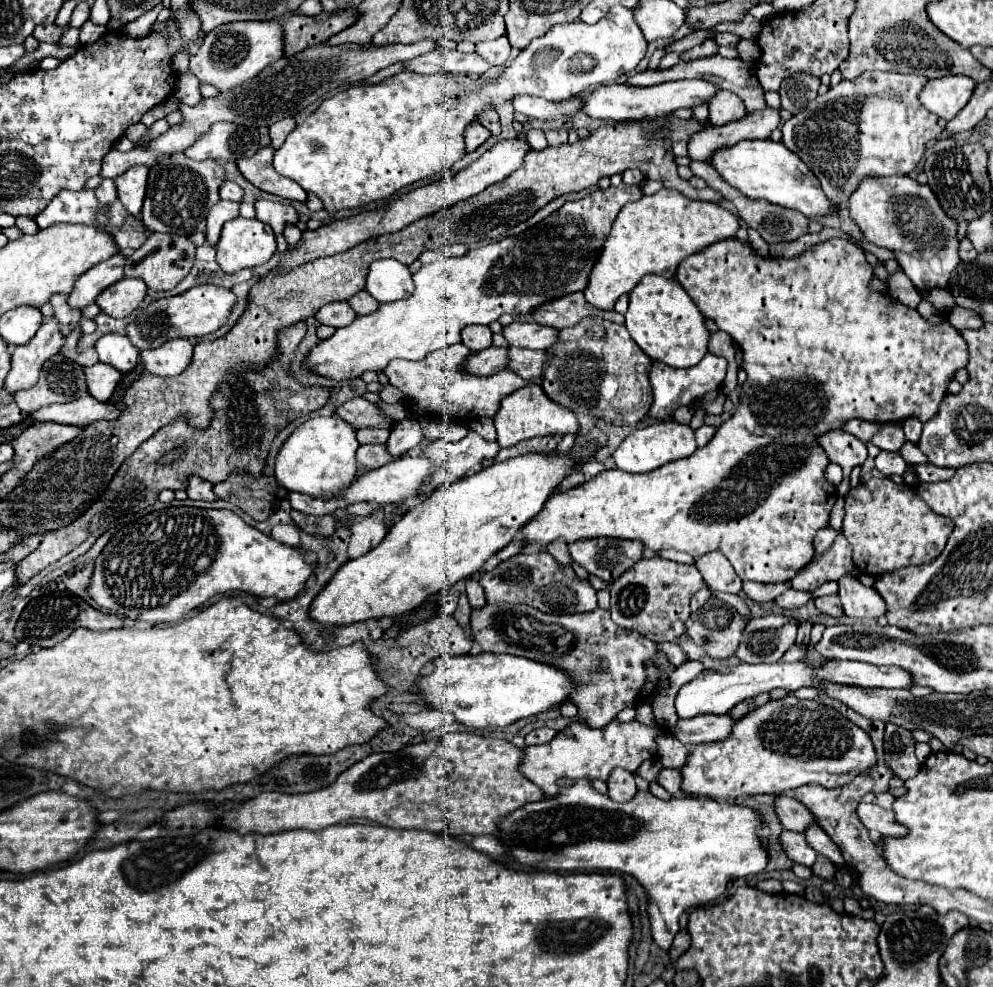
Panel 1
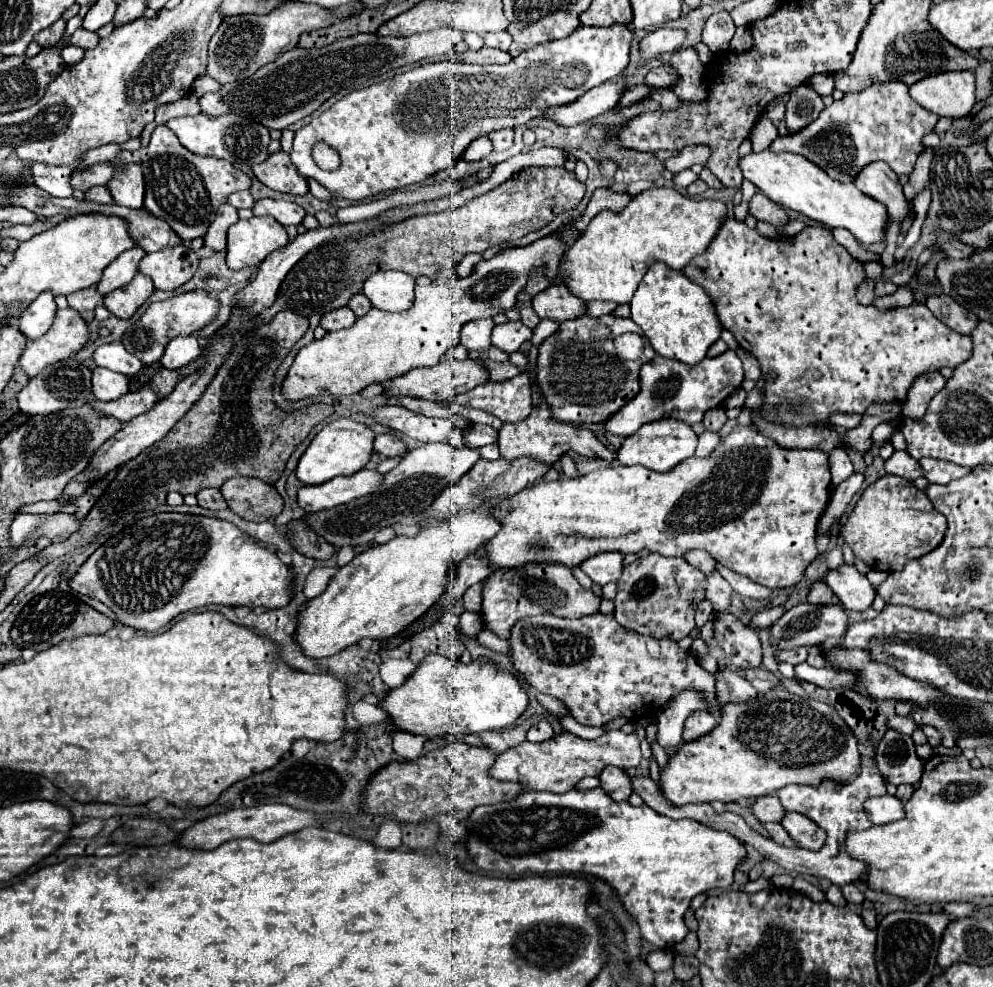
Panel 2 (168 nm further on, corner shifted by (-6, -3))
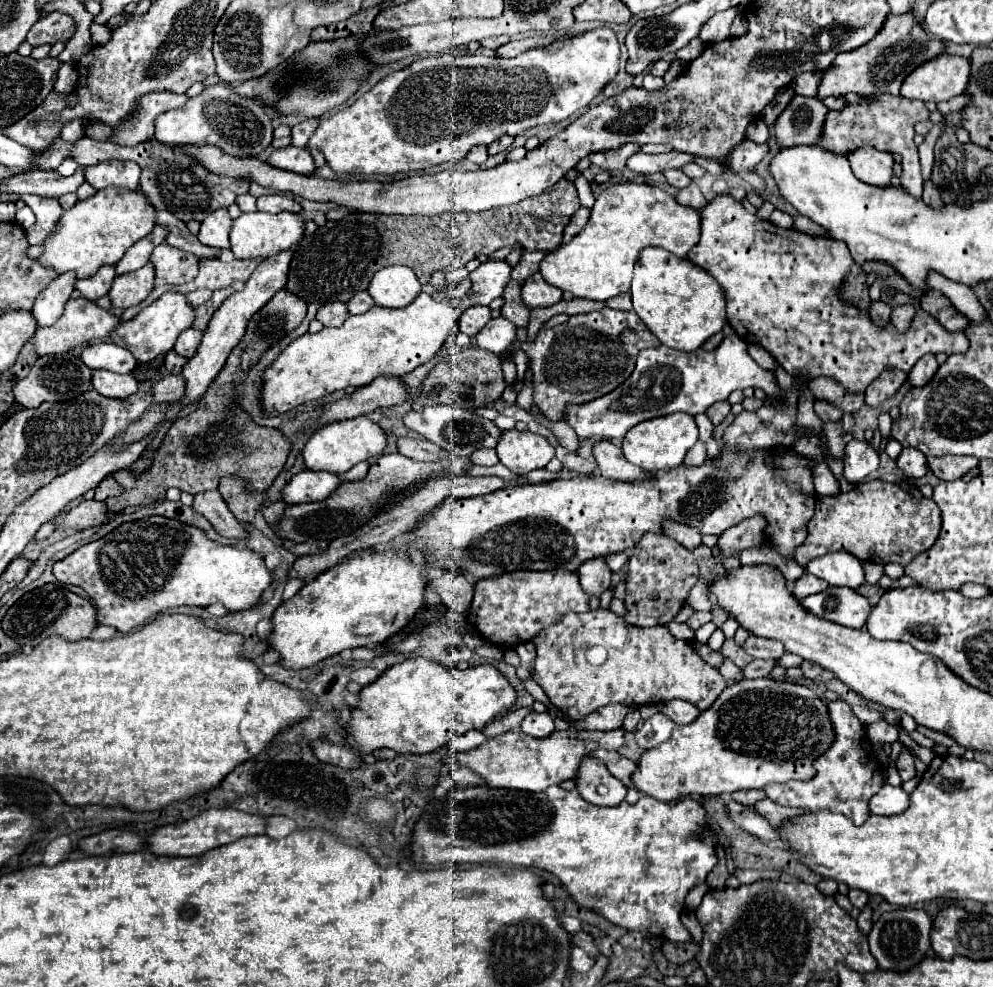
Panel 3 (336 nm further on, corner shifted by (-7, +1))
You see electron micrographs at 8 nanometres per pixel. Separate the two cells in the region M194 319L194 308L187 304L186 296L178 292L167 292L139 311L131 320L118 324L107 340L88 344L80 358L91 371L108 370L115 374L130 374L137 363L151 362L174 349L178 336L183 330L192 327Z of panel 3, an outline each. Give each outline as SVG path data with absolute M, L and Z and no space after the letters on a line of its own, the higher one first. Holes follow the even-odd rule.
M167 292L139 311L131 320L118 324L108 339L113 344L129 350L137 363L151 362L161 354L167 355L174 349L178 336L183 330L192 327L194 319L194 308L187 304L186 296L178 292Z
M109 339L88 344L80 354L82 362L92 370L108 370L115 374L130 374L137 365L133 354Z

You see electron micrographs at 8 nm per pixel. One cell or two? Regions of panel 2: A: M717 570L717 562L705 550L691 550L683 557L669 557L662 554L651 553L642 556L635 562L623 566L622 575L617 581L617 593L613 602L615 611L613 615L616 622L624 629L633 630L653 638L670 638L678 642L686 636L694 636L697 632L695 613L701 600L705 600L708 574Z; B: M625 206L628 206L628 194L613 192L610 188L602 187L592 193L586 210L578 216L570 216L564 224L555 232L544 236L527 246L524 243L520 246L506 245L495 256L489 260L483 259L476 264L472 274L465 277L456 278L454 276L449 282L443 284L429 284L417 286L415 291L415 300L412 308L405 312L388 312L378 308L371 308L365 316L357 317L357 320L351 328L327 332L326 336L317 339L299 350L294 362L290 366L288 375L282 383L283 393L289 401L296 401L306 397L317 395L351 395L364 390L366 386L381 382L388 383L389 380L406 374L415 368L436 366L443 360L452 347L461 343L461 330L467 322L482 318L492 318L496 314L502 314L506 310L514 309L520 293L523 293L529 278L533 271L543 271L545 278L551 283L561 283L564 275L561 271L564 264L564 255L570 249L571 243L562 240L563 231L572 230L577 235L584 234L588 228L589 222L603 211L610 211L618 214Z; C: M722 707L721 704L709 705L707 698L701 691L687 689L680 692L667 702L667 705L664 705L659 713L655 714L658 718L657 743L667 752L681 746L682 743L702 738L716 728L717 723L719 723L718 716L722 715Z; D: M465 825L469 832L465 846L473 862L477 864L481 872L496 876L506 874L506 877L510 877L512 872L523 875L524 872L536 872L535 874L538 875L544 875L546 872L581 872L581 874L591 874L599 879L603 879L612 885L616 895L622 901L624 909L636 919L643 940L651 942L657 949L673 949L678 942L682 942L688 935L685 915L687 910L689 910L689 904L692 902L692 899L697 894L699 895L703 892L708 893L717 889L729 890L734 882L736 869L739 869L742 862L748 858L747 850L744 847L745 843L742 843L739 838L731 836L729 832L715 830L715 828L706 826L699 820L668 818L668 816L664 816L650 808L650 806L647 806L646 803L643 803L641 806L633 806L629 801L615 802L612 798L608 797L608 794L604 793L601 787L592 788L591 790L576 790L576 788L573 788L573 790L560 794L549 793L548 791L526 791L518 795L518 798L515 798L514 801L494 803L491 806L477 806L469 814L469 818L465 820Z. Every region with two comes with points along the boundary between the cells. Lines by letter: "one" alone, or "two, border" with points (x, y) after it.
A: two, border (682, 557), (694, 565), (705, 575)
B: one
C: two, border (717, 716), (709, 711), (694, 711), (683, 723), (680, 733), (682, 742)
D: one

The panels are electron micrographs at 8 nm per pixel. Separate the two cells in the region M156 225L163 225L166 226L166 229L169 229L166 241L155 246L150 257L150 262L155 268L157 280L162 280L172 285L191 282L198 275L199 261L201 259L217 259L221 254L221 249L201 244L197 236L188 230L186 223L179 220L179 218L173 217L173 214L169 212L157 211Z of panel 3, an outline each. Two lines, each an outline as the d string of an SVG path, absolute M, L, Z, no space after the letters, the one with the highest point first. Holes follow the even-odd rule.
M157 211L156 225L163 225L166 226L166 229L169 229L166 239L167 244L194 254L198 260L217 259L221 254L221 249L201 244L197 236L188 230L186 223L179 220L179 218L173 217L173 214L169 212Z
M167 241L155 246L150 257L157 280L172 285L194 280L198 275L199 261L194 254L174 248L167 244Z

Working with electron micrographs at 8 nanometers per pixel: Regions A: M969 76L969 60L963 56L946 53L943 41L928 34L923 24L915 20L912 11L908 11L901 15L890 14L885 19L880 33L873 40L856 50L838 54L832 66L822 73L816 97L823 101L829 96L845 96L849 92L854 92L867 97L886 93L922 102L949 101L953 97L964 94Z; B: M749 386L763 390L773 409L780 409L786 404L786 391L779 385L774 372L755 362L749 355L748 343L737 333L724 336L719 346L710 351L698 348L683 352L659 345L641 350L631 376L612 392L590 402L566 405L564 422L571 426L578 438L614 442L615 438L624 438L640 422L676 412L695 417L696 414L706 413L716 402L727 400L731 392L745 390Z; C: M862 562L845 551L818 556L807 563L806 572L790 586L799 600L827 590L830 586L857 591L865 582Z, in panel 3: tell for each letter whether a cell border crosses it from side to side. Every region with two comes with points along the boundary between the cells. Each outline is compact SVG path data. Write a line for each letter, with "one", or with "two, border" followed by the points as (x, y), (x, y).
A: two, border (944, 51), (917, 65), (903, 80), (899, 90), (900, 94)
B: one
C: two, border (806, 572), (808, 571), (820, 577), (830, 585)

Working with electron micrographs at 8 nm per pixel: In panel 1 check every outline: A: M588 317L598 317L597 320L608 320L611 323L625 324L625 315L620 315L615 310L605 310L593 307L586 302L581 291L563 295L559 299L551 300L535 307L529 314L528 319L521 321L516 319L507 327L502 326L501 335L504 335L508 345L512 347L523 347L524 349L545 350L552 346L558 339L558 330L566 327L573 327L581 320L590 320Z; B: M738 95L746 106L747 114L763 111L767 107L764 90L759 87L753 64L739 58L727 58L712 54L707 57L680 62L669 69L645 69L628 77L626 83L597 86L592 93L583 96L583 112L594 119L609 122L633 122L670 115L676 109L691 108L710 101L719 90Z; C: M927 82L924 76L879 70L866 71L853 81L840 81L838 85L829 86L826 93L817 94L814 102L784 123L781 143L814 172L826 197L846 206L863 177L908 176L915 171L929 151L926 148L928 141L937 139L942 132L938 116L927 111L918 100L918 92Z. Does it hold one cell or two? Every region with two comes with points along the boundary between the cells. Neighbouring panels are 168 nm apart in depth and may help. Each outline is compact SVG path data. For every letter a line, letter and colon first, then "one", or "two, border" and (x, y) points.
A: two, border (528, 319), (543, 325), (557, 330)
B: two, border (627, 82), (637, 86), (646, 86), (669, 80), (701, 78), (712, 82), (719, 89)
C: one

